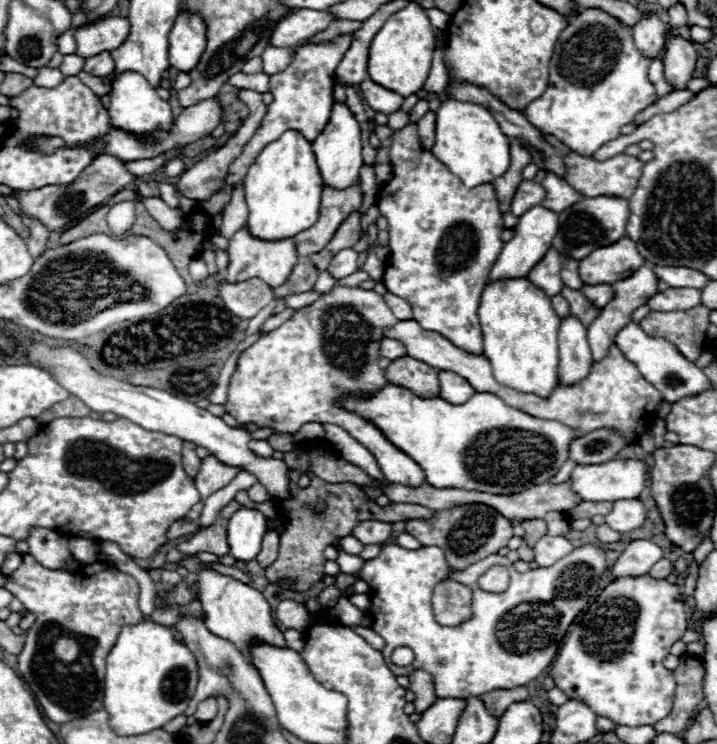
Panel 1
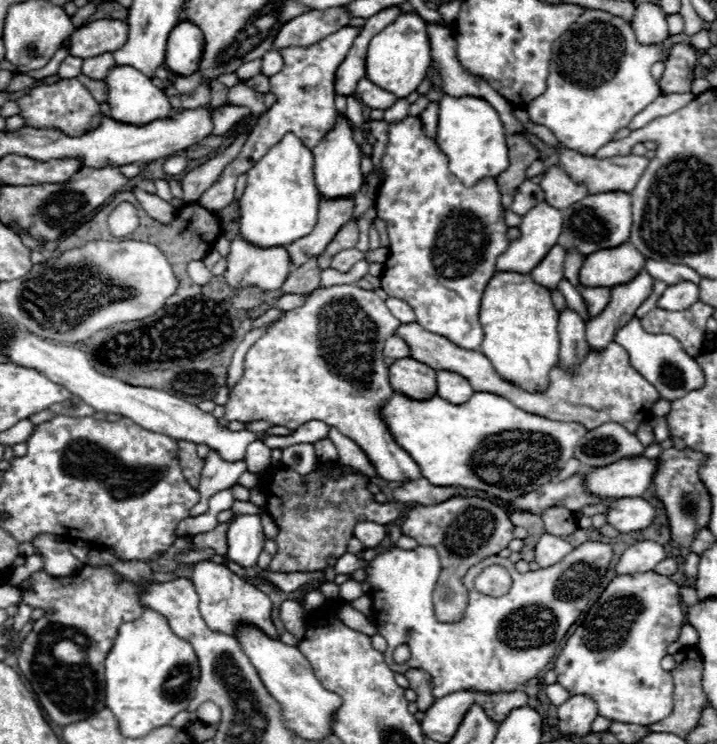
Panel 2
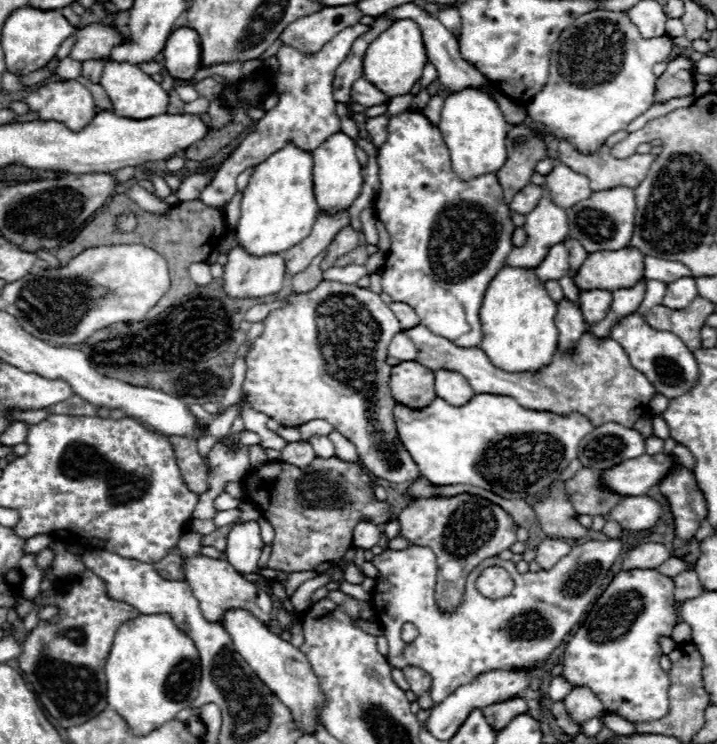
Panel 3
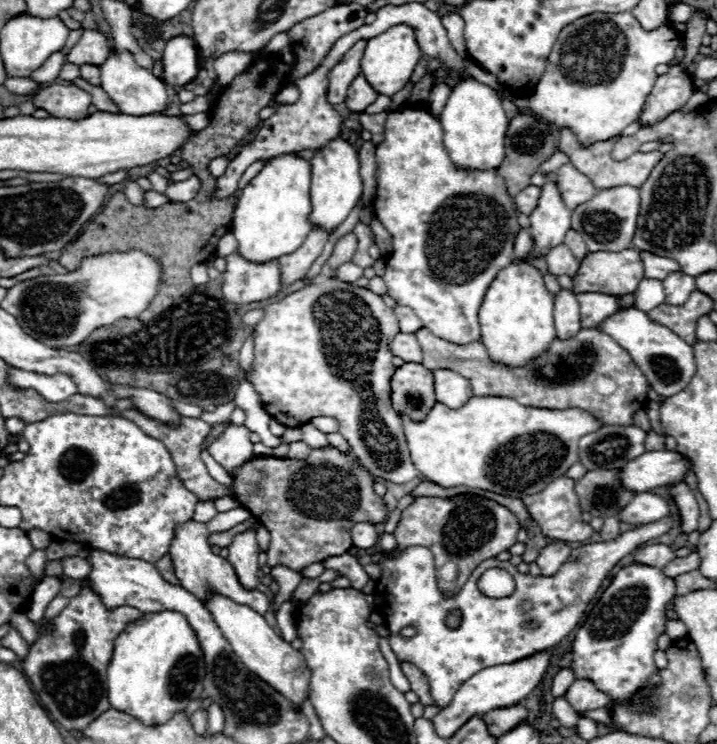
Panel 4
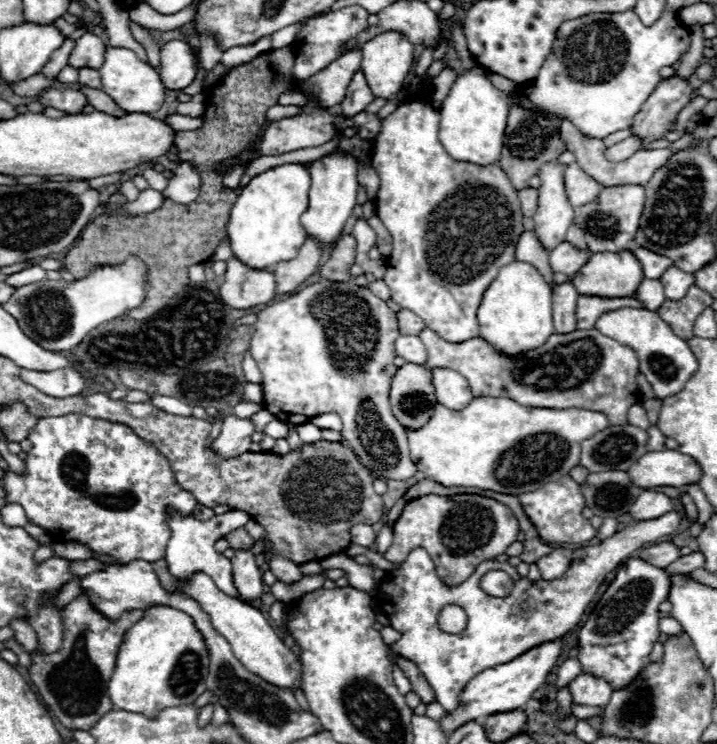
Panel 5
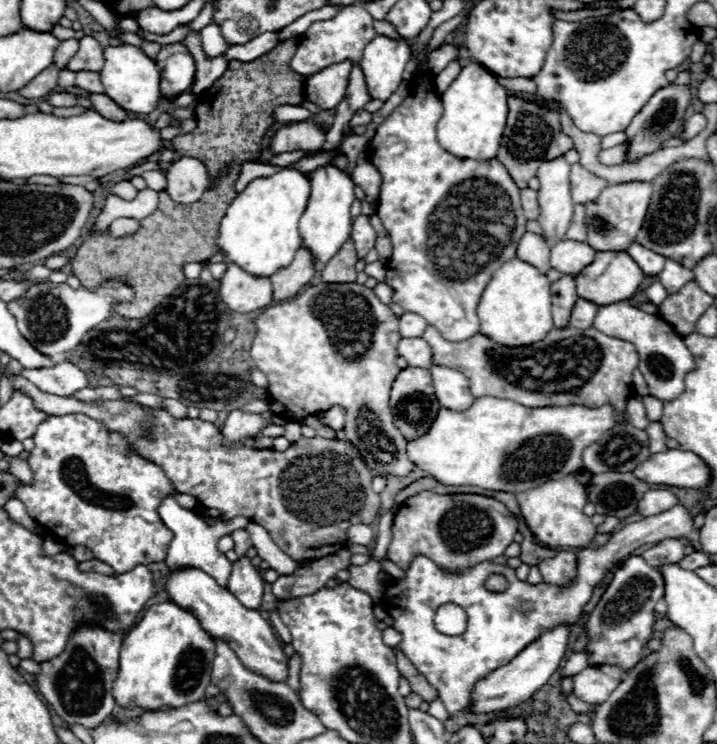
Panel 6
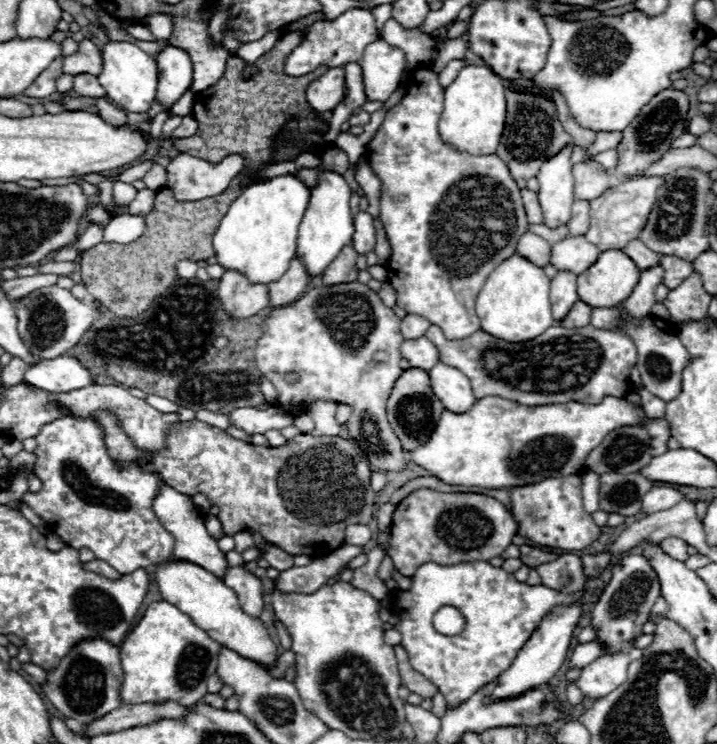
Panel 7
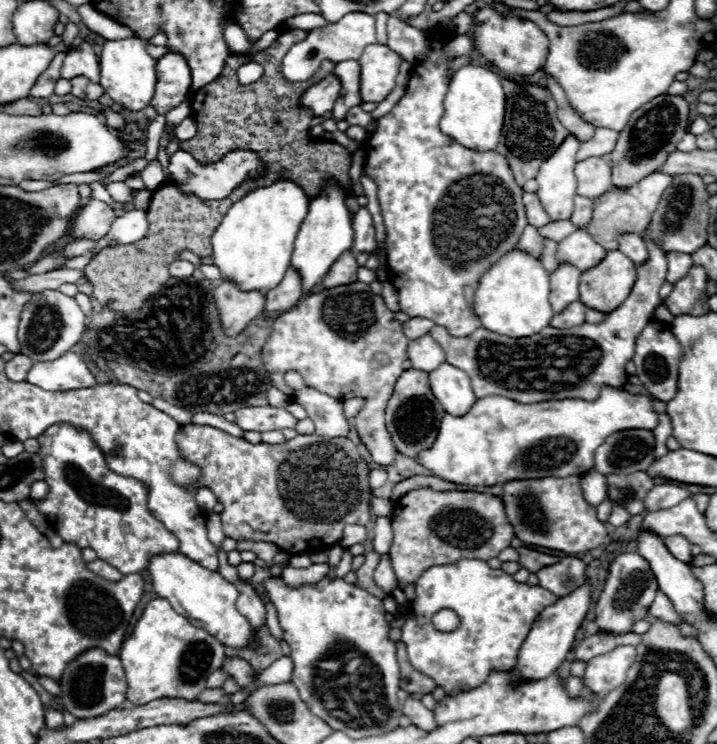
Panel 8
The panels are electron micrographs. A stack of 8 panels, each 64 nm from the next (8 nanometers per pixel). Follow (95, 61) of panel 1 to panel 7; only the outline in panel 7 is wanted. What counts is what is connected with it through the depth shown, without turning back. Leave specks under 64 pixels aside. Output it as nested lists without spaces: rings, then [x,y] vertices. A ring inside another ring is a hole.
[[[78,74],[78,76],[74,76],[74,90],[78,94],[82,94],[82,96],[92,96],[92,98],[106,96],[106,92],[100,86],[98,78],[90,76],[90,74]]]

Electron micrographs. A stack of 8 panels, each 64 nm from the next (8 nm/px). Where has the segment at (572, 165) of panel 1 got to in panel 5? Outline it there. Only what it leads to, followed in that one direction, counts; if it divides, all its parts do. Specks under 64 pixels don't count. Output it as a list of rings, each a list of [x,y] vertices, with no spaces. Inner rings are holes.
[[[562,120],[560,132],[562,132],[562,140],[566,140],[566,144],[570,144],[570,148],[566,148],[566,150],[576,156],[576,162],[580,164],[580,168],[586,170],[586,174],[594,176],[594,180],[600,180],[600,184],[606,188],[608,186],[622,186],[622,184],[644,186],[652,178],[656,168],[660,168],[668,160],[668,156],[672,154],[672,150],[668,150],[668,148],[664,148],[664,150],[640,150],[634,156],[630,156],[628,162],[608,162],[604,156],[606,146],[602,140],[582,136],[568,120]]]

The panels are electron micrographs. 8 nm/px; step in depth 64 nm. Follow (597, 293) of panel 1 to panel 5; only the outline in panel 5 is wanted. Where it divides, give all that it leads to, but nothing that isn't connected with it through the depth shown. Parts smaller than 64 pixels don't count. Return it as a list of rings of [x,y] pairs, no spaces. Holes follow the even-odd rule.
[[[578,296],[578,310],[576,310],[576,326],[580,330],[594,328],[598,316],[602,312],[610,312],[610,308],[622,308],[622,306],[634,306],[645,309],[636,298],[598,298],[598,296]]]

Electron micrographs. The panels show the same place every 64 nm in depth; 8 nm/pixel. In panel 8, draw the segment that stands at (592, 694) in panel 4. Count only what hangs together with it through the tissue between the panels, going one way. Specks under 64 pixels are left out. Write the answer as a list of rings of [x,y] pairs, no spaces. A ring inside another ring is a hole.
[[[619,646],[610,654],[592,658],[586,666],[582,682],[592,694],[608,694],[626,680],[628,668],[632,666],[635,659],[636,649],[634,646]]]

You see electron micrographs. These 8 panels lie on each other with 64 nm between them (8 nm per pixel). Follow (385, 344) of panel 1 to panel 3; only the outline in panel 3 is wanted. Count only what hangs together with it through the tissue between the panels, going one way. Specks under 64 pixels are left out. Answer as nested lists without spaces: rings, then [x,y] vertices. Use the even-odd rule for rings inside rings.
[[[398,332],[388,344],[388,356],[398,360],[416,360],[416,346],[406,334]]]

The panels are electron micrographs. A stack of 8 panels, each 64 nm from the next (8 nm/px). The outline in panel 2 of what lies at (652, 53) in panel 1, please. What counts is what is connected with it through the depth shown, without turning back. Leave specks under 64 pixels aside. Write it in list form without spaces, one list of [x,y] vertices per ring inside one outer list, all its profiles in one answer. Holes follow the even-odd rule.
[[[648,2],[636,6],[632,28],[640,44],[660,44],[670,36],[666,14],[660,10],[660,6]]]

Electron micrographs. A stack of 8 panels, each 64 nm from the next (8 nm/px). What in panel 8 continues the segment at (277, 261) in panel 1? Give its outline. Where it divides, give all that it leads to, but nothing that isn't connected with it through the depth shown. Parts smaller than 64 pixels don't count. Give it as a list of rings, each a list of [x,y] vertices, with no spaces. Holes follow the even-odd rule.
[[[222,280],[220,286],[214,290],[214,298],[220,310],[222,326],[228,334],[242,332],[248,322],[258,318],[264,310],[266,294],[262,292],[242,292],[238,284],[230,280]]]

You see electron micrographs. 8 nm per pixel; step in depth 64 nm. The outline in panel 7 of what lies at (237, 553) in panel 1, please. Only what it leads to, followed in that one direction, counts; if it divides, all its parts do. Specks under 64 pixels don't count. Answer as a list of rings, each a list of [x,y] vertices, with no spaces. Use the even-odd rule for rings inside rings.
[[[244,564],[242,566],[232,566],[224,578],[226,586],[234,588],[234,592],[238,594],[238,602],[242,606],[244,612],[252,614],[252,616],[260,616],[264,602],[262,602],[262,582],[260,578],[256,578],[250,572],[244,572]]]

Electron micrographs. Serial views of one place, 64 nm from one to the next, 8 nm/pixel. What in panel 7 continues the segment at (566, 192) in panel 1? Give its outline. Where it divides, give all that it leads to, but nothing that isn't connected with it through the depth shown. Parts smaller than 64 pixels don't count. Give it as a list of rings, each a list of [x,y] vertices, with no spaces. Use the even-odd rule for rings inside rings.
[[[596,162],[574,164],[572,176],[574,176],[574,198],[576,200],[594,200],[606,188],[610,188],[610,176],[604,174],[602,170],[604,168]]]

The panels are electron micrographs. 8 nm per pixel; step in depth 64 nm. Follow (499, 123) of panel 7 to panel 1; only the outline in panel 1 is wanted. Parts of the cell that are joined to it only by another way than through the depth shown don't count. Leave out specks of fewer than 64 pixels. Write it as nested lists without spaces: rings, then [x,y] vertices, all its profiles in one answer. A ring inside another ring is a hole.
[[[446,98],[436,112],[436,144],[432,152],[462,180],[466,188],[488,184],[502,176],[502,172],[510,166],[510,140],[502,134],[492,114],[478,104],[460,102],[454,98]]]

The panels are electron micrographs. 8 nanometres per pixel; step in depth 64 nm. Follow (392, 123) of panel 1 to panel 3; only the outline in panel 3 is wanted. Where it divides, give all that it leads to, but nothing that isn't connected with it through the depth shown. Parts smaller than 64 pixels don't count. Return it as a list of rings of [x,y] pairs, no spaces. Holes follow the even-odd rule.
[[[410,92],[393,97],[388,104],[386,114],[388,116],[393,116],[409,110],[412,99],[413,95]]]

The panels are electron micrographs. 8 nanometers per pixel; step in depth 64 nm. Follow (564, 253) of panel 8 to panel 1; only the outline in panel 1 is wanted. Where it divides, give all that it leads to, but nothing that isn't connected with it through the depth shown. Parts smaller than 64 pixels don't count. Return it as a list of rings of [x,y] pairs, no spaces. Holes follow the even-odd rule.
[[[548,250],[546,256],[528,272],[528,280],[536,286],[542,288],[548,296],[556,296],[562,290],[562,278],[560,278],[560,254],[556,250]]]

